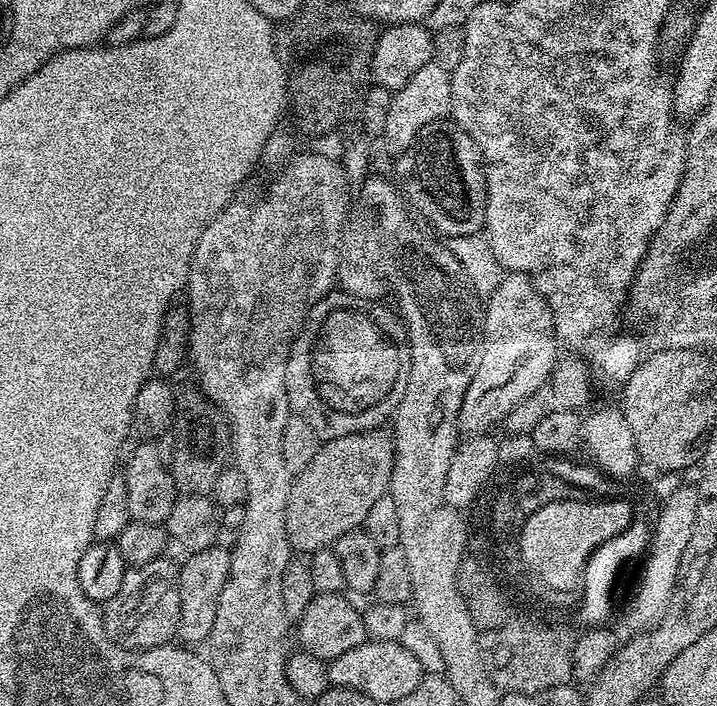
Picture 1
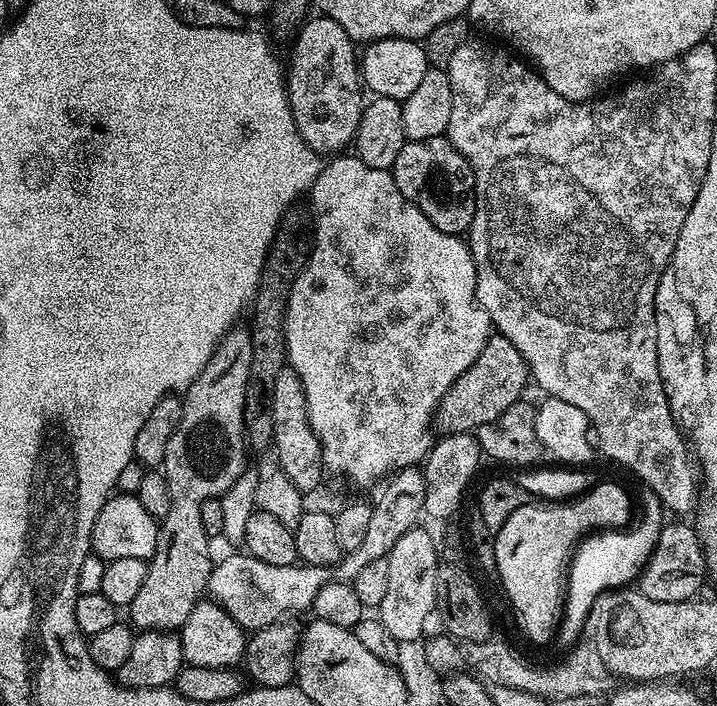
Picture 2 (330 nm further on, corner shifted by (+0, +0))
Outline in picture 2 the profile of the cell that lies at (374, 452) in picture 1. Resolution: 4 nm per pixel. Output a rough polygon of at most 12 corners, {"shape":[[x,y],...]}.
{"shape":[[489,335],[434,413],[441,433],[475,433],[530,384],[510,338]]}

